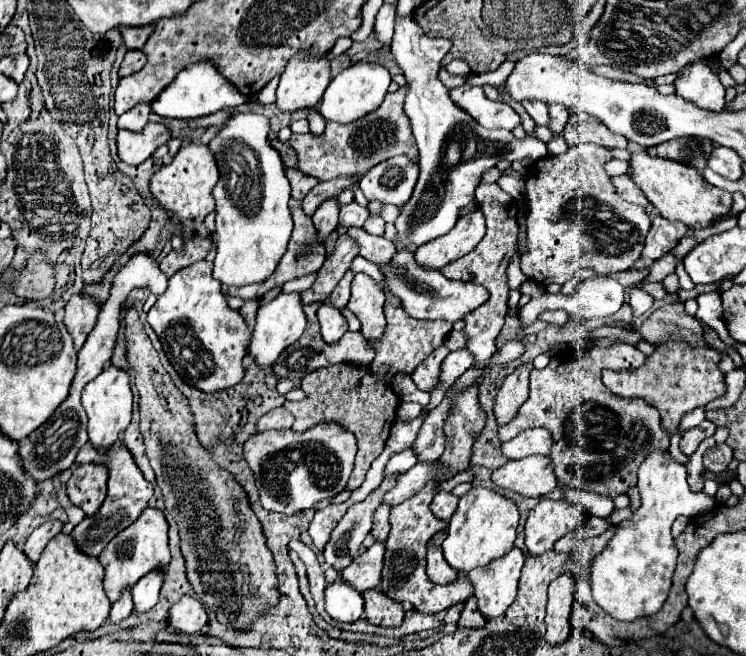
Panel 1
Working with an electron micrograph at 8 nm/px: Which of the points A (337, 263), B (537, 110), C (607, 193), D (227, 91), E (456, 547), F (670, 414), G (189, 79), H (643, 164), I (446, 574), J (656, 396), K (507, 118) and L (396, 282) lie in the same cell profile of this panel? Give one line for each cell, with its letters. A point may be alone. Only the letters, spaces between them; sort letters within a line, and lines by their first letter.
A
B
C
D G
E
F J
H
I
K
L

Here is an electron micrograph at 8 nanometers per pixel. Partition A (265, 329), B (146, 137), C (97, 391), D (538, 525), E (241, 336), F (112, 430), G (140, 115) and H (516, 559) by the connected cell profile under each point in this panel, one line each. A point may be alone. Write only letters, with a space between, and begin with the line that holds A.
A
B
C F
D
E
G
H

